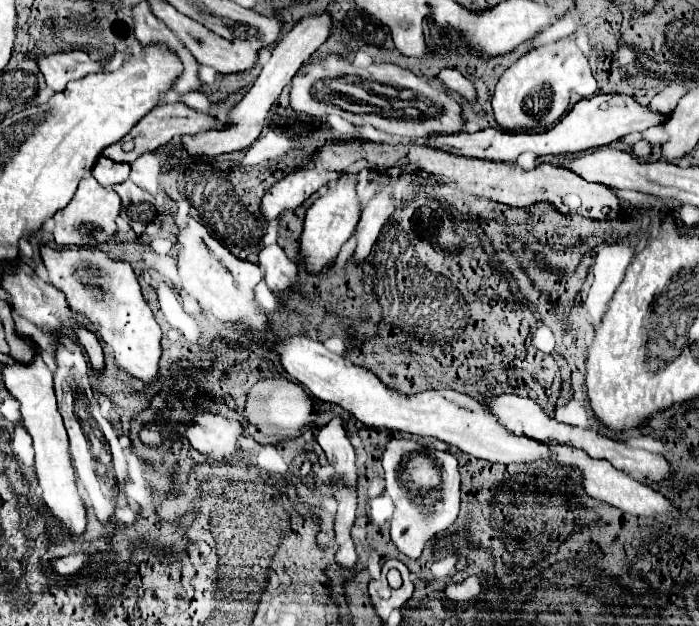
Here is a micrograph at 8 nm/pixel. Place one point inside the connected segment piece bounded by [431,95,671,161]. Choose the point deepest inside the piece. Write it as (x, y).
(592, 123)

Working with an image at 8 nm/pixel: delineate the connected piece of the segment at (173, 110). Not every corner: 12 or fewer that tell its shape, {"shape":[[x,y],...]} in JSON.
{"shape":[[183,103],[147,113],[101,155],[133,163],[175,137],[225,123]]}

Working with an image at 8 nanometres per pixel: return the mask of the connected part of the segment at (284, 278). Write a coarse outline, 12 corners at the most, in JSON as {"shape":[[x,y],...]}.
{"shape":[[279,245],[259,255],[263,281],[273,293],[293,293],[297,261]]}

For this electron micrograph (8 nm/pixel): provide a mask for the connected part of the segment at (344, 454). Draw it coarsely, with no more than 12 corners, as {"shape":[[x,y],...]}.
{"shape":[[341,417],[317,433],[333,465],[335,561],[357,565],[357,467]]}

